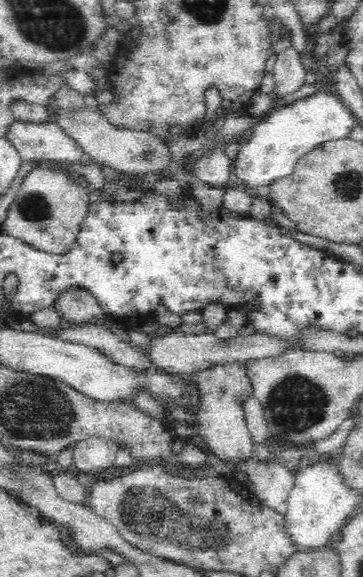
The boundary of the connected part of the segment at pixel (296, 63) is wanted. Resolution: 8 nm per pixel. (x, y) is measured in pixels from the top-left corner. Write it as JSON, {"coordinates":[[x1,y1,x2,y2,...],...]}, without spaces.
{"coordinates":[[293,45,291,48,285,48,283,52,278,52,272,72,276,83,275,94,281,96,281,99,301,89,305,84,307,72,303,66,301,52]]}

